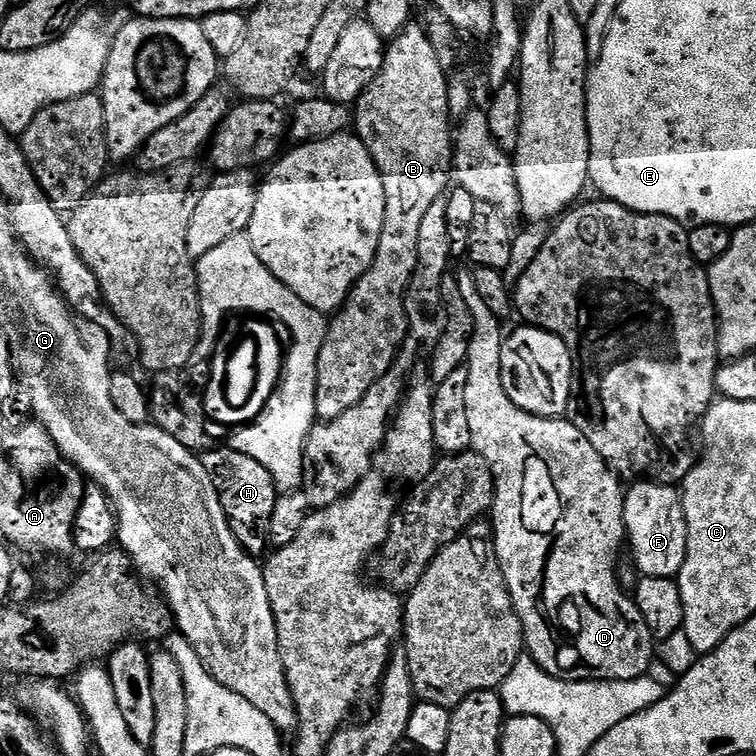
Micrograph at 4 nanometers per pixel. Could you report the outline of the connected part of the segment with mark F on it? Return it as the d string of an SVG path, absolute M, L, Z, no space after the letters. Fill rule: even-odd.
M636 482L631 489L627 489L624 498L624 531L626 533L627 543L632 543L632 556L636 559L636 564L640 567L638 570L640 576L671 576L673 578L679 577L682 570L682 562L686 558L686 542L688 541L688 527L686 526L686 514L684 513L684 502L681 493L677 491L671 484L662 484L659 482Z

